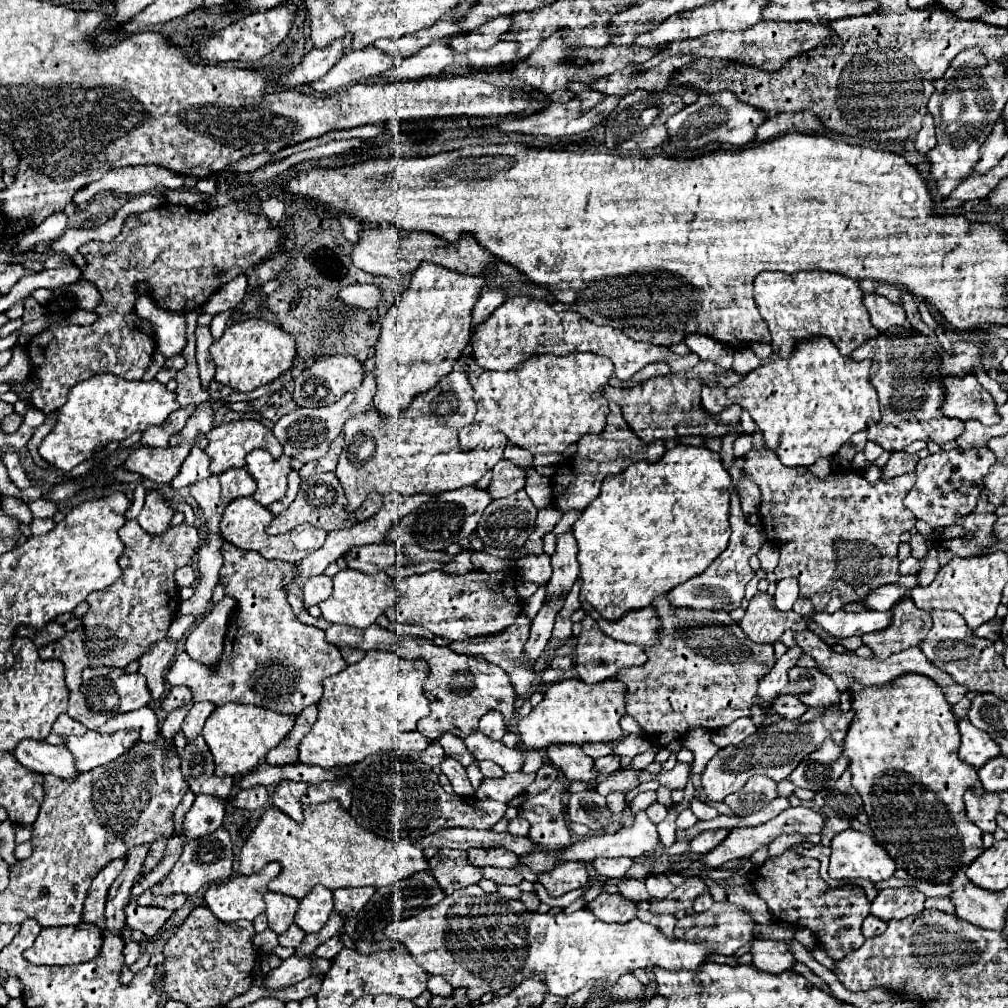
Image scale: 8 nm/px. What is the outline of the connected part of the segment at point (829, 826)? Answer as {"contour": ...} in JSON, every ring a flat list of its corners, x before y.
{"contour":[[830,817,826,819,826,825,824,825,824,831,821,831,821,835,828,835,829,839,832,839,836,833,844,831,844,829,850,829,850,819,840,819,840,817]]}

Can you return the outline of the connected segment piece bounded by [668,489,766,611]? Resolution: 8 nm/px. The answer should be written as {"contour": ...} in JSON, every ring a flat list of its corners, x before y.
{"contour":[[732,489,732,507,730,507,730,527,732,527,732,537,728,547,720,553,718,559,714,559,714,563,700,575,696,575,694,579,690,577,688,581,684,581,682,585,676,585,670,593,668,599,672,601,672,605,676,607,694,607,694,609,724,609,724,611,732,611,736,607,740,607,740,601,744,597,744,587,746,583,754,577,754,571,748,565,748,559,760,551,762,543,766,541,764,529,756,527,756,525,748,525,744,521,744,513,740,509,740,501,738,495]]}

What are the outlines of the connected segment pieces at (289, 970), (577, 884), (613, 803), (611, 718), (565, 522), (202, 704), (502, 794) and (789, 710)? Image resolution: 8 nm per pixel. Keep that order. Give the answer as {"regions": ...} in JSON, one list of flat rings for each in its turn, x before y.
{"regions":[[[314,955,310,957,288,957,282,961,282,965,274,971,268,973,264,987,268,989,280,989,280,987,288,987,294,985,306,977,312,975,312,963,314,963]],[[562,861,550,873,542,873,542,885,552,897,560,897,572,889,580,889,588,883,588,871,584,863]],[[612,791,606,799,608,799,608,807,610,807,610,811,614,813,614,817,618,817,618,815,620,815,620,811,624,809,624,793]],[[564,679,544,693,544,699,518,723,518,735,528,749,542,749,550,743,612,743,622,737,620,719,626,715,626,689,622,681,610,679,588,685,580,679]],[[576,509,564,513,564,517,560,519,560,523,554,527,554,535,560,535,560,533,564,533,566,529,570,529,570,527,574,525,574,521,580,517,580,513,582,513,582,511,576,511]],[[198,701,198,703,194,703,192,709,188,711,184,723,182,723,184,735,186,735,188,739,194,739,196,735,200,735,206,717,208,717,214,709,216,709,216,705,210,703,210,701]],[[508,773,502,779,482,779,478,791,476,791,476,799,486,801,486,799,494,799,494,801,502,801,502,803,510,803,516,795,524,793,526,787,536,779,534,773]],[[780,695,774,703,772,703,772,711,778,713,780,717,784,719,798,719,804,711,806,711,806,705,802,705,802,701,798,701,798,697,790,697,790,695]]]}

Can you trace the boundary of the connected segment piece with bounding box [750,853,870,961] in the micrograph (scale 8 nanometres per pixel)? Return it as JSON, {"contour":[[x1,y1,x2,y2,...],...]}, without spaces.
{"contour":[[784,853,764,865,758,867,756,873,750,875,754,891,768,903,768,909,778,923,790,923,794,927,810,929,822,949,834,959,840,961,854,949,862,947,866,937,862,937,862,921,870,915,870,901,862,887,858,885,842,885,830,887,820,877,818,859,802,857,798,853]]}

